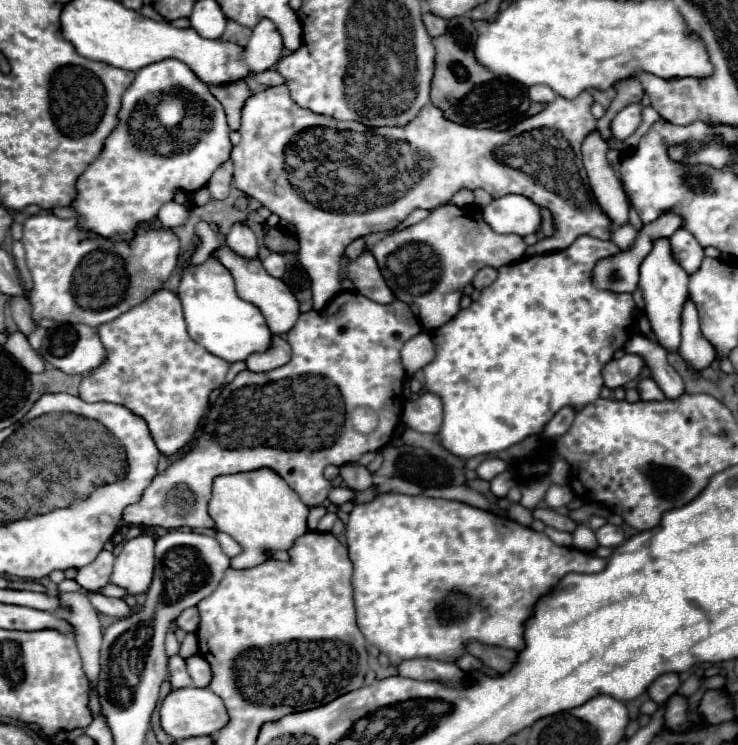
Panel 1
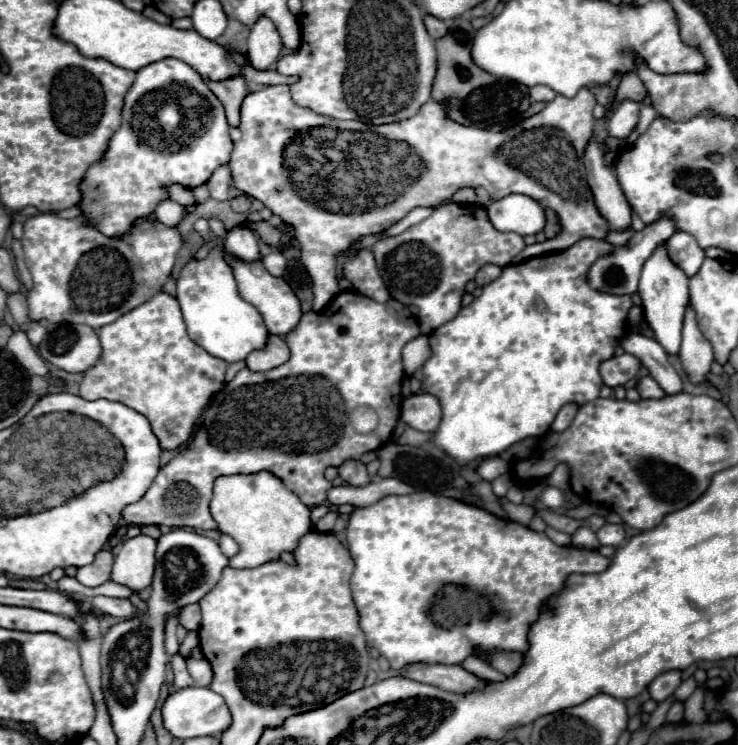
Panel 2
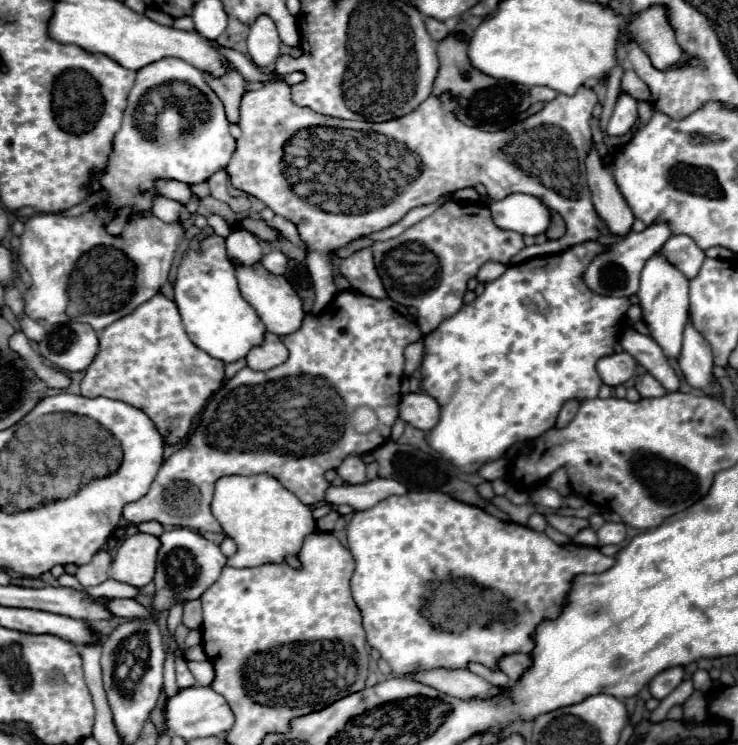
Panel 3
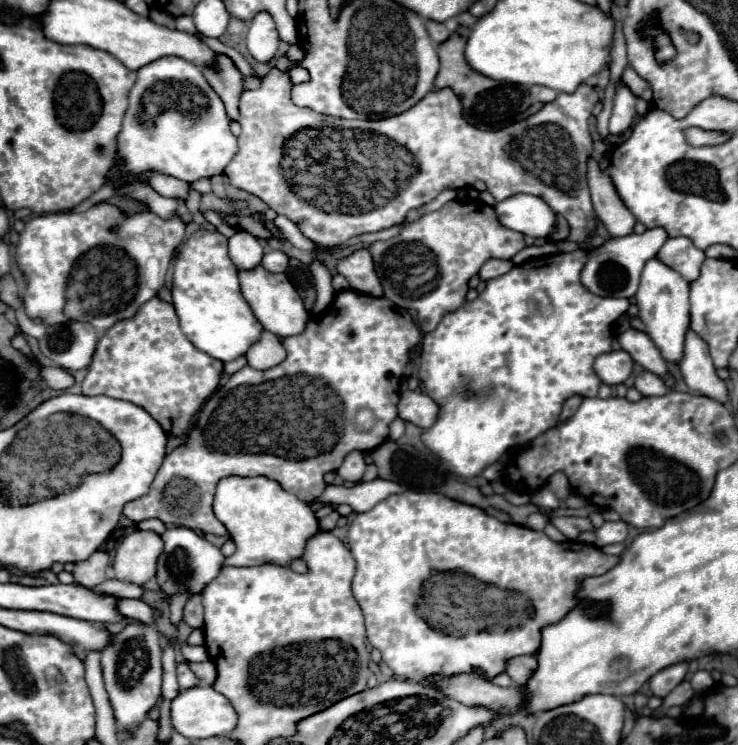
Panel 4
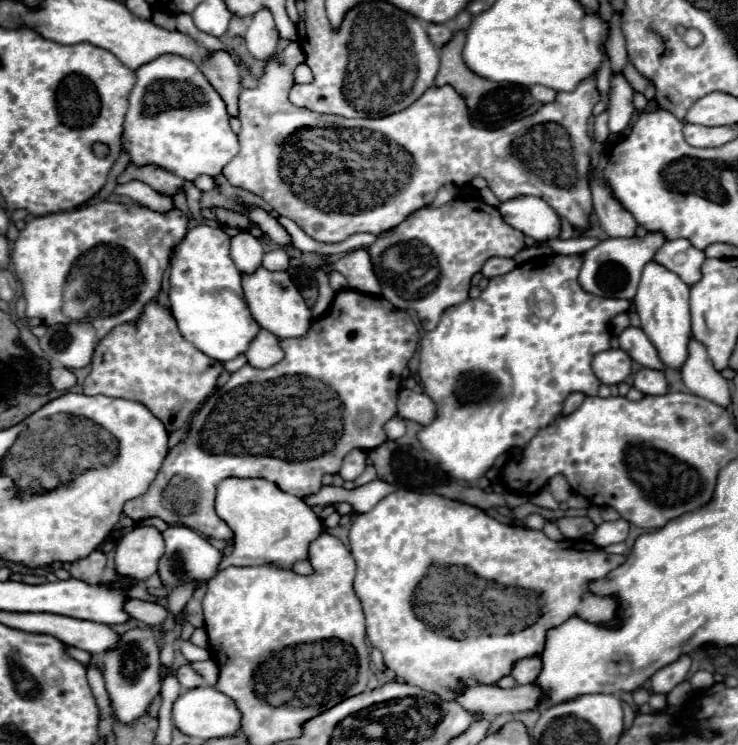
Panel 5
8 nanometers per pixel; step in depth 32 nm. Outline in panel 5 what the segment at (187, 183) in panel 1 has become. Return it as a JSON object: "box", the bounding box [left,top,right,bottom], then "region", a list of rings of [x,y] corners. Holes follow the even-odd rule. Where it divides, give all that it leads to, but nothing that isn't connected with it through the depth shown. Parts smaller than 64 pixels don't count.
{"box":[122,54,240,180],"region":[[[164,54],[148,64],[142,64],[136,70],[136,78],[138,78],[136,86],[130,92],[130,106],[126,112],[124,138],[122,138],[122,146],[128,150],[130,162],[136,166],[156,164],[182,176],[184,180],[196,180],[200,174],[218,176],[222,168],[236,156],[240,146],[238,136],[232,132],[228,124],[230,116],[226,112],[224,100],[212,88],[212,84],[208,84],[200,68],[188,58],[176,54]]]}

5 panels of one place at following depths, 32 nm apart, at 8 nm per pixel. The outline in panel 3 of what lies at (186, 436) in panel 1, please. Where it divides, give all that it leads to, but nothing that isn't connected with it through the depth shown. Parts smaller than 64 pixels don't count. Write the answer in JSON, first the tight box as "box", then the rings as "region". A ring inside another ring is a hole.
{"box":[80,294,224,444],"region":[[[156,294],[152,300],[138,306],[130,316],[116,320],[102,332],[98,354],[94,362],[88,366],[80,388],[82,396],[86,398],[106,396],[144,410],[154,420],[166,444],[174,444],[190,434],[192,420],[200,414],[210,394],[214,394],[222,386],[222,380],[224,380],[224,362],[212,358],[204,350],[194,346],[184,332],[176,304],[164,298],[162,294]]]}

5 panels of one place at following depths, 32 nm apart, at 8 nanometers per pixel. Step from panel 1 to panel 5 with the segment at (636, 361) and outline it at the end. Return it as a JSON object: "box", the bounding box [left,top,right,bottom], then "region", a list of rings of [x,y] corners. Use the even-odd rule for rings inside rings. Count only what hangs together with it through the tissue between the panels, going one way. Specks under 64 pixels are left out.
{"box":[592,350,632,384],"region":[[[606,350],[594,356],[592,370],[602,384],[620,384],[630,376],[632,360],[624,350]]]}

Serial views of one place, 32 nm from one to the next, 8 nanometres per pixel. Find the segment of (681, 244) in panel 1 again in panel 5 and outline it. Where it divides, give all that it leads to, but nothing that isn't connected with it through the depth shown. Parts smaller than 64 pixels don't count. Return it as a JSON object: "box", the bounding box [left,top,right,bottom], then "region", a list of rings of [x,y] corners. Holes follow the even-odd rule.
{"box":[652,238,706,286],"region":[[[678,238],[678,240],[666,240],[656,250],[656,256],[652,260],[656,264],[662,264],[664,268],[672,270],[688,286],[692,286],[702,276],[700,268],[702,268],[702,262],[706,260],[706,256],[702,250],[696,250],[688,240]]]}

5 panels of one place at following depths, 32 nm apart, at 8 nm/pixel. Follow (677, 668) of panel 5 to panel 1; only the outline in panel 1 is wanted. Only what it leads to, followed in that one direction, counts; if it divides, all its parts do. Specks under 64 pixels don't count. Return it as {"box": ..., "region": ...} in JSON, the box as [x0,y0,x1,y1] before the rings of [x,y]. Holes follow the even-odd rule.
{"box":[648,672,680,704],"region":[[[670,672],[670,674],[664,674],[664,676],[658,676],[650,688],[648,688],[648,694],[654,702],[662,704],[664,700],[668,700],[668,696],[672,696],[672,692],[676,692],[680,688],[680,676],[676,672]]]}

